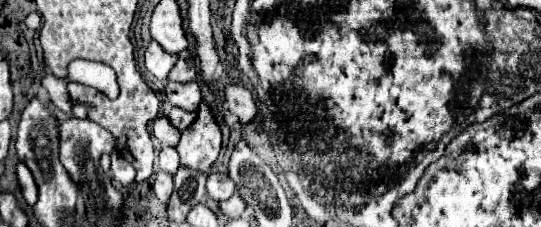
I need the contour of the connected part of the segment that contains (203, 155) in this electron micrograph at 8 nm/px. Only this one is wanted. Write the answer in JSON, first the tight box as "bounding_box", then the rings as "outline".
{"bounding_box":[176,102,222,172],"outline":[[[206,102],[198,108],[198,118],[192,126],[182,132],[182,138],[176,146],[180,160],[184,166],[190,166],[200,172],[208,172],[210,166],[216,162],[220,152],[222,132],[220,126]]]}

